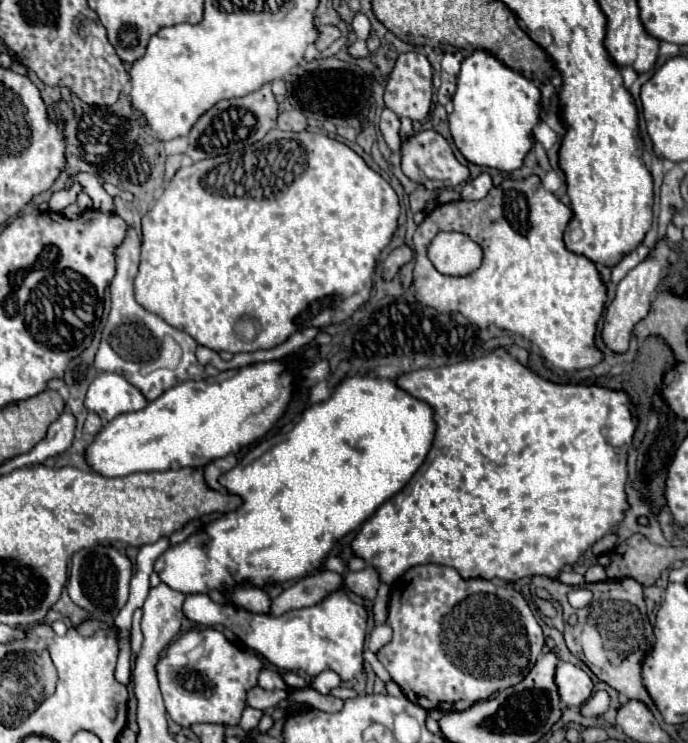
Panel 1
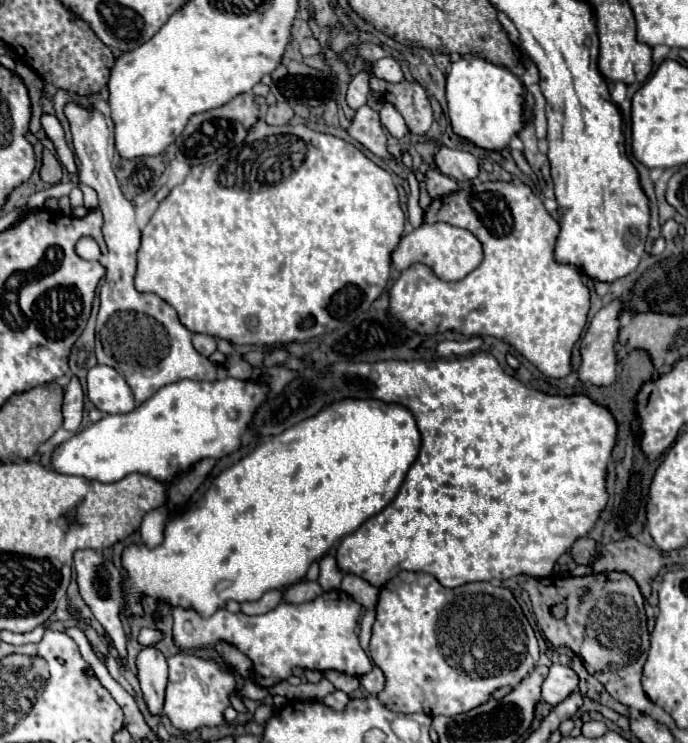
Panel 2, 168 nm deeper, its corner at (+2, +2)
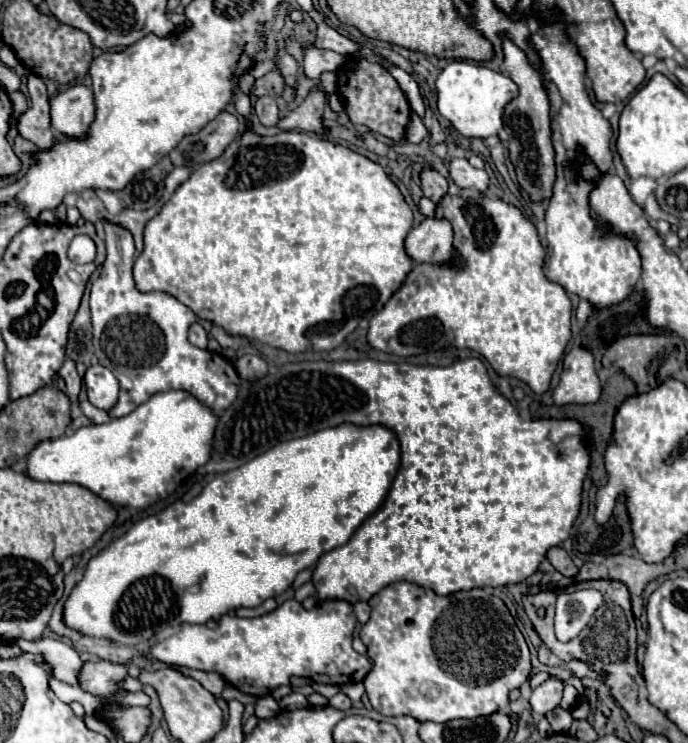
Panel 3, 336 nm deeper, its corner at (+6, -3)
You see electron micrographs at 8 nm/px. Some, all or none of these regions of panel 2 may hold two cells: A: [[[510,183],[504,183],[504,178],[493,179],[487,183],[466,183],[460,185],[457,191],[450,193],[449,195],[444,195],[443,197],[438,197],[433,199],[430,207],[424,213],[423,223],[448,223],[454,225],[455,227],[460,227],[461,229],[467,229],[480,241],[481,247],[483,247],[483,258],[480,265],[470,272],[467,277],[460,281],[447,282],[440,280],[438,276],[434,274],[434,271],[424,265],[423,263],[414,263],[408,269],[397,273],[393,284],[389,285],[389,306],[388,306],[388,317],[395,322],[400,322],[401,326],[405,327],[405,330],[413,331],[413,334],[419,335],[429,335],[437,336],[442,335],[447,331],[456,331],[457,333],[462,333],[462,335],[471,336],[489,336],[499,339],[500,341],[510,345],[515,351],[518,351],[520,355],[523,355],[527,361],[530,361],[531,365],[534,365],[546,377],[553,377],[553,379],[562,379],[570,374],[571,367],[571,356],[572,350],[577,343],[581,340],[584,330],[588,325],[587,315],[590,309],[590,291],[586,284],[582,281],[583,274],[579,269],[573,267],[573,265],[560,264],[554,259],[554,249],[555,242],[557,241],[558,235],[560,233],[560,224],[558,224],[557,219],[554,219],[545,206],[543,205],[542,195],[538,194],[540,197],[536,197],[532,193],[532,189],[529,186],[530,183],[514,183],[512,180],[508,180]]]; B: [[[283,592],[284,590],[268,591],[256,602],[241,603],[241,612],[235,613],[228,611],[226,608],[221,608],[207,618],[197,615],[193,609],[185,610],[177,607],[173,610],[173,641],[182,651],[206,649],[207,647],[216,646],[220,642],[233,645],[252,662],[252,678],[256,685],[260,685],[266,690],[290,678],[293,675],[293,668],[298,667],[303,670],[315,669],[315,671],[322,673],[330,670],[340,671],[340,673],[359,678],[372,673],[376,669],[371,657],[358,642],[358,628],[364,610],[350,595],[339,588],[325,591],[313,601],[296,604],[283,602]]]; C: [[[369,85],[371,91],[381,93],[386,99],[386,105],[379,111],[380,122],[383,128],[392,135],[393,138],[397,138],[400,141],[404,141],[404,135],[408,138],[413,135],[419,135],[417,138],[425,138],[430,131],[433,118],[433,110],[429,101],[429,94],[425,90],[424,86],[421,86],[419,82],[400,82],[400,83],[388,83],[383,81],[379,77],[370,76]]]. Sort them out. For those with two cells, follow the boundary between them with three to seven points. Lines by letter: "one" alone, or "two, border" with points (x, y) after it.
A: one
B: two, border (282, 602), (280, 601), (273, 608), (261, 614), (248, 615), (241, 612)
C: two, border (387, 102), (402, 117), (410, 135)

